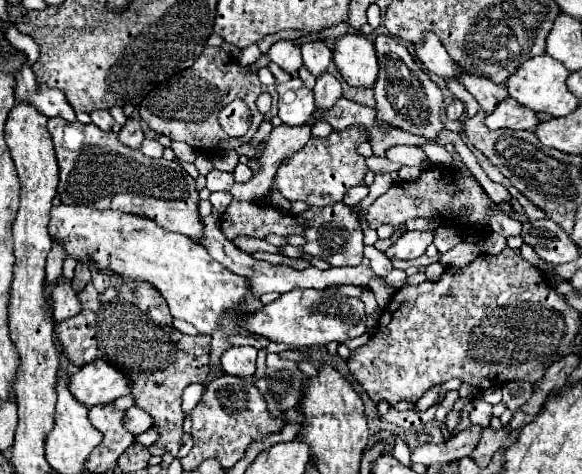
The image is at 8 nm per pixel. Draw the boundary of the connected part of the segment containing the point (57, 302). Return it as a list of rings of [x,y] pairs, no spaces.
[[[60,278],[60,282],[54,286],[54,320],[66,320],[76,316],[76,312],[80,310],[80,300],[76,296],[76,292],[72,290],[70,282]]]

